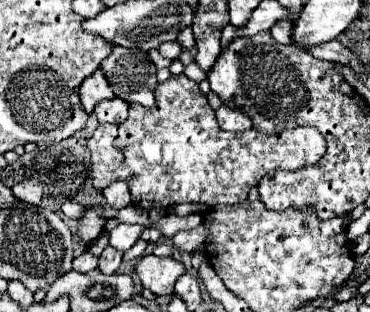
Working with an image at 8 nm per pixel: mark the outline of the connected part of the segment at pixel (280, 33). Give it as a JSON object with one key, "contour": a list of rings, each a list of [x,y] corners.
{"contour":[[[280,20],[280,22],[276,22],[276,24],[270,28],[270,34],[272,34],[278,42],[282,42],[282,44],[294,44],[294,42],[290,40],[290,28],[292,28],[292,22]]]}

